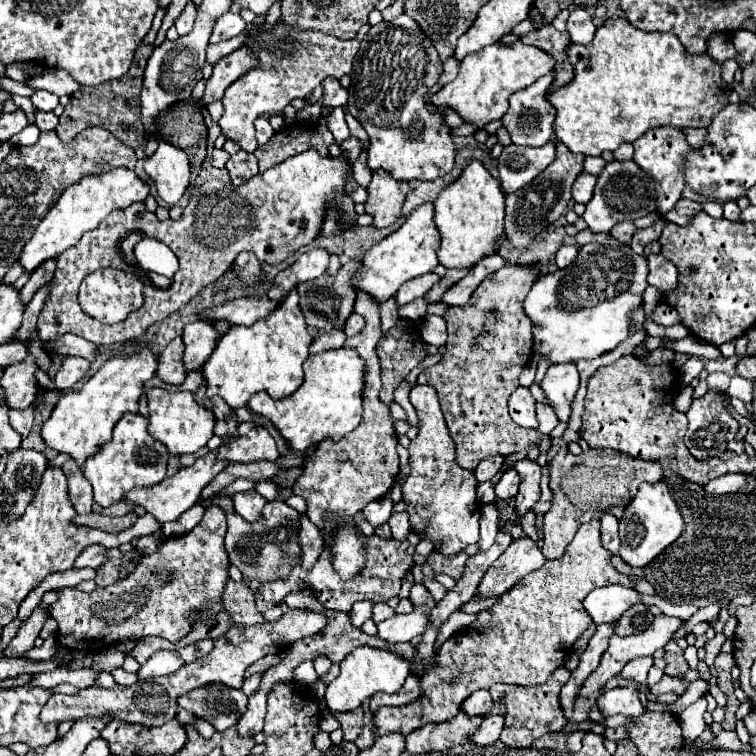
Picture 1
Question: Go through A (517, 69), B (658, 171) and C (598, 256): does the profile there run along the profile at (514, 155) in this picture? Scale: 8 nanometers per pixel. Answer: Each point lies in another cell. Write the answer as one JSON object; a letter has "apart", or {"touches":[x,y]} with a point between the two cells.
{"A":"apart","B":"apart","C":"apart"}

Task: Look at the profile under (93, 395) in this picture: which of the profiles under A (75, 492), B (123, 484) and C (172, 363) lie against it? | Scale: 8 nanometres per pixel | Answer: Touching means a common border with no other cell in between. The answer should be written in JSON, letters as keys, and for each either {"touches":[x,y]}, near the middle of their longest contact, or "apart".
{"A":{"touches":[75,463]},"B":{"touches":[111,436]},"C":{"touches":[156,364]}}

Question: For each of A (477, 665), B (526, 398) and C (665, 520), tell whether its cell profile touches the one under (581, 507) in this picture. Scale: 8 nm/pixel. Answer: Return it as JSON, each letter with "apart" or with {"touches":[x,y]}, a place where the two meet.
{"A":{"touches":[573,537]},"B":"apart","C":{"touches":[635,493]}}

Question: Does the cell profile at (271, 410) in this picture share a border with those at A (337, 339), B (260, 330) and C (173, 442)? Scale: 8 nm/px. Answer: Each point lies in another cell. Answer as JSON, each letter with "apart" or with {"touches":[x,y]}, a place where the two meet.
{"A":{"touches":[325,350]},"B":{"touches":[284,396]},"C":"apart"}

